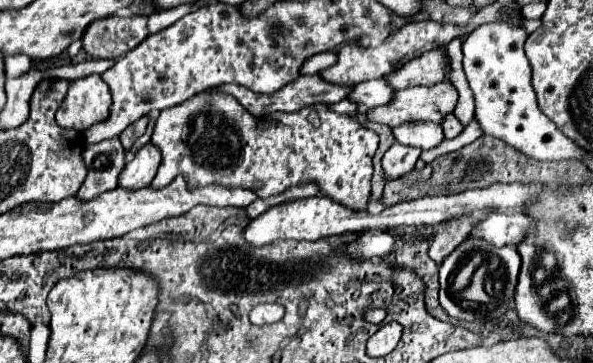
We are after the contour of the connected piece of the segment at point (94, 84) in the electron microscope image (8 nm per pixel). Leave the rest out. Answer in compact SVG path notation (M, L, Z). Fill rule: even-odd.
M92 74L70 84L62 106L56 112L56 122L62 128L84 132L92 124L110 116L110 104L112 96L108 84L100 78L100 74Z

